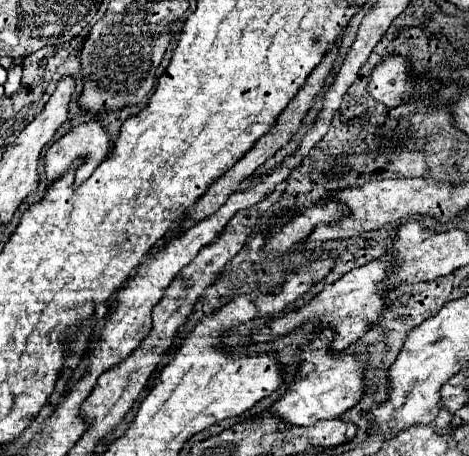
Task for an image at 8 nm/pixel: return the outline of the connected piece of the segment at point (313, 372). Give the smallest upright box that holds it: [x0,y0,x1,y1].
[271,348,369,426]

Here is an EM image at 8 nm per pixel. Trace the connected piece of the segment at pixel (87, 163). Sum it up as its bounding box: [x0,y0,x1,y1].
[45,122,109,186]

